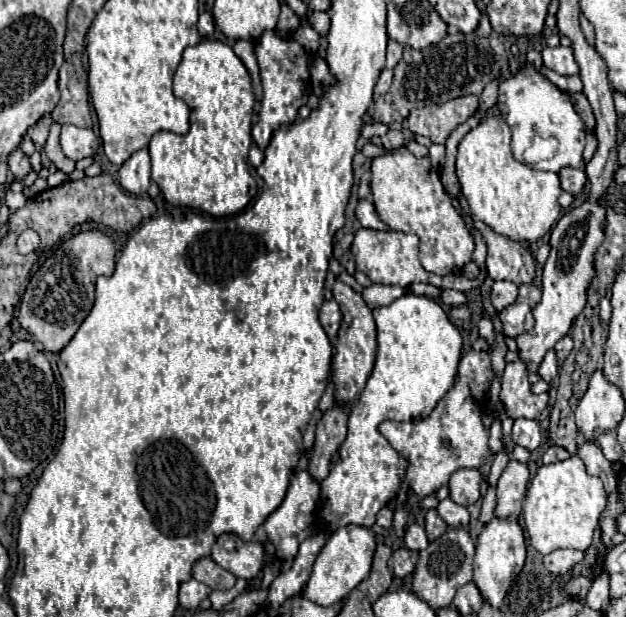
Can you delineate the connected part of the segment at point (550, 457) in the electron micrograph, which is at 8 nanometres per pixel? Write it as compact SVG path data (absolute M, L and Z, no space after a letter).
M553 445L546 450L545 454L543 455L542 462L543 464L547 465L568 459L569 457L570 454L564 448Z

